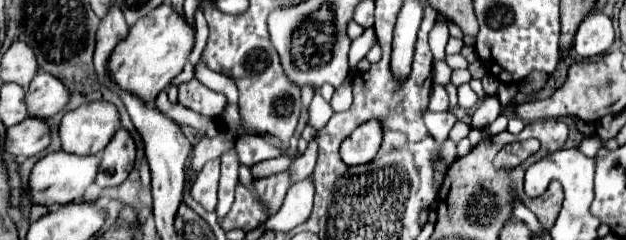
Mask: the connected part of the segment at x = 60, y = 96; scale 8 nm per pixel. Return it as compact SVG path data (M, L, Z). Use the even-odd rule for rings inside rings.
M39 72L33 82L29 84L29 90L25 92L25 106L29 110L27 116L33 118L41 118L47 120L53 114L57 114L65 102L69 100L69 92L65 90L65 86L61 86L61 82L57 78L53 78L51 74Z

